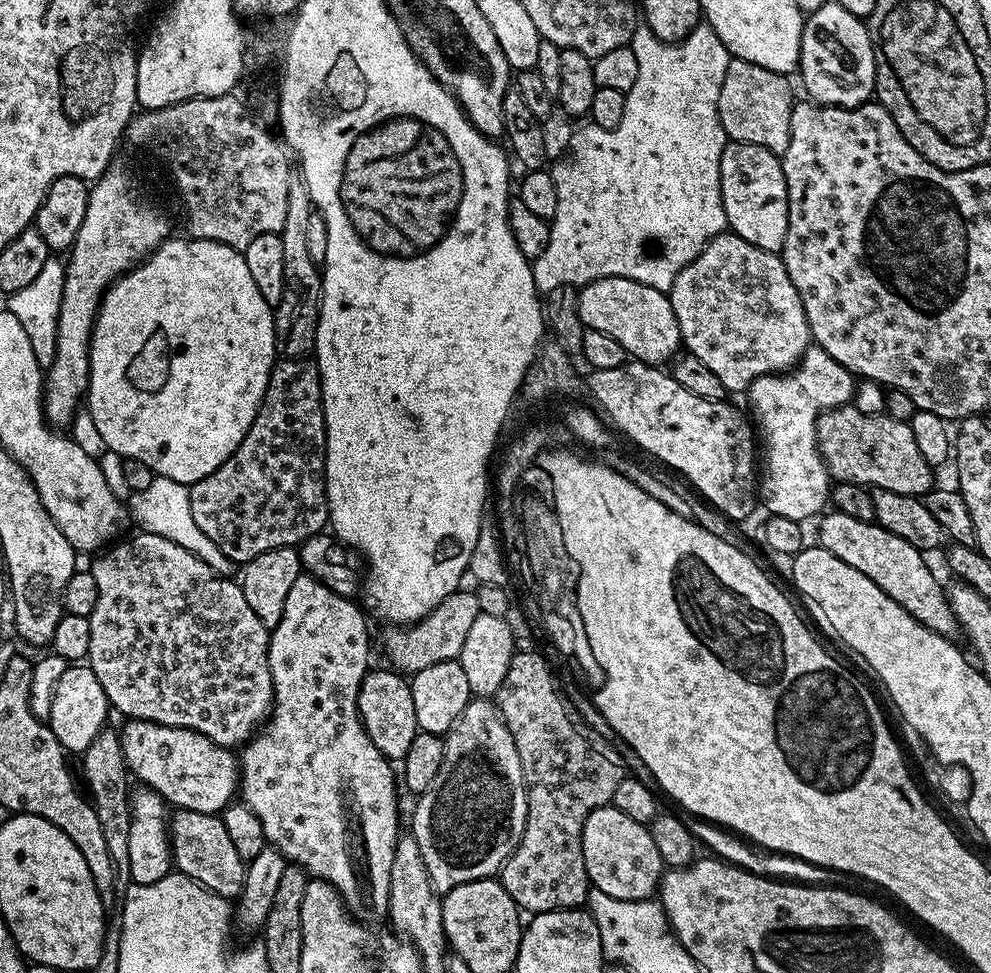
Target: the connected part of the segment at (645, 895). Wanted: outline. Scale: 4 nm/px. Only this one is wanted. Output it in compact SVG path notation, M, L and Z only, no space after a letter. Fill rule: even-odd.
M611 806L594 810L586 818L582 826L582 854L589 885L602 890L602 894L610 894L610 898L651 900L666 871L649 825L634 822L634 818L626 818L622 810Z

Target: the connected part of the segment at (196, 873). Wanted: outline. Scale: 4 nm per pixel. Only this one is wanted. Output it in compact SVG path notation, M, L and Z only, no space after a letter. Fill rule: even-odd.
M188 809L173 811L168 824L168 839L177 873L188 876L209 892L227 898L239 897L244 885L246 861L238 854L234 842L230 842L230 834L219 815L211 816Z

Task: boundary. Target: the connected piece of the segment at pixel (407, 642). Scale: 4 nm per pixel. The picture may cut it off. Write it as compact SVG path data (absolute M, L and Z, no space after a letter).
M459 588L448 595L430 615L413 625L389 625L382 638L384 652L393 663L391 665L406 674L421 672L438 662L455 660L460 655L471 625L480 613L475 591L468 592L466 588Z

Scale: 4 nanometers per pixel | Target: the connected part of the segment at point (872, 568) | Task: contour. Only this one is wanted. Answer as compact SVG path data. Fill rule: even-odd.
M828 510L819 517L820 540L819 547L830 550L834 558L842 558L846 566L854 566L874 586L878 586L898 606L902 606L922 626L937 632L939 636L955 637L958 632L956 616L950 610L945 589L940 588L934 573L928 569L925 553L910 546L906 538L898 538L898 534L890 534L883 526L875 522L862 522L858 518L850 518L850 514L842 514Z

